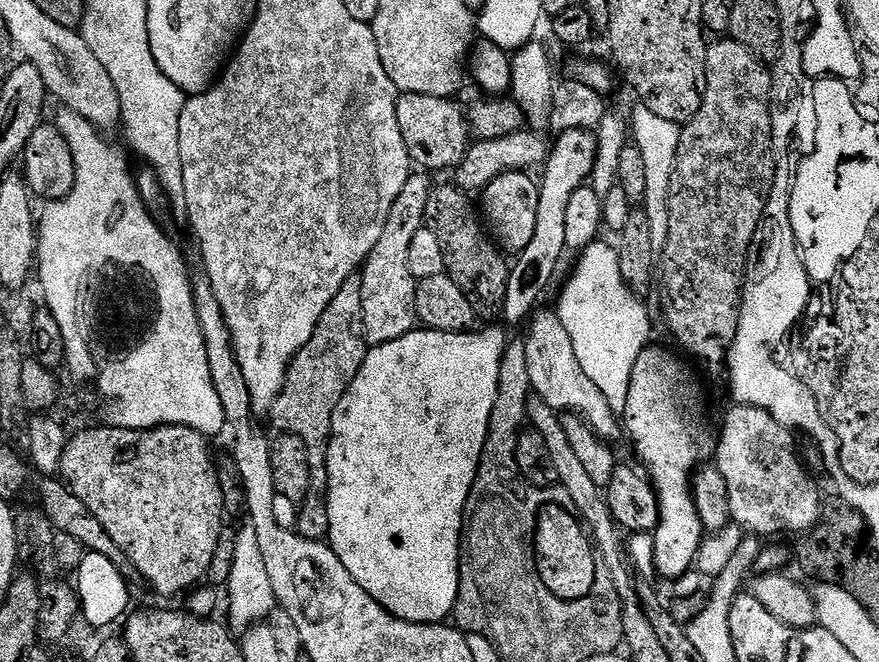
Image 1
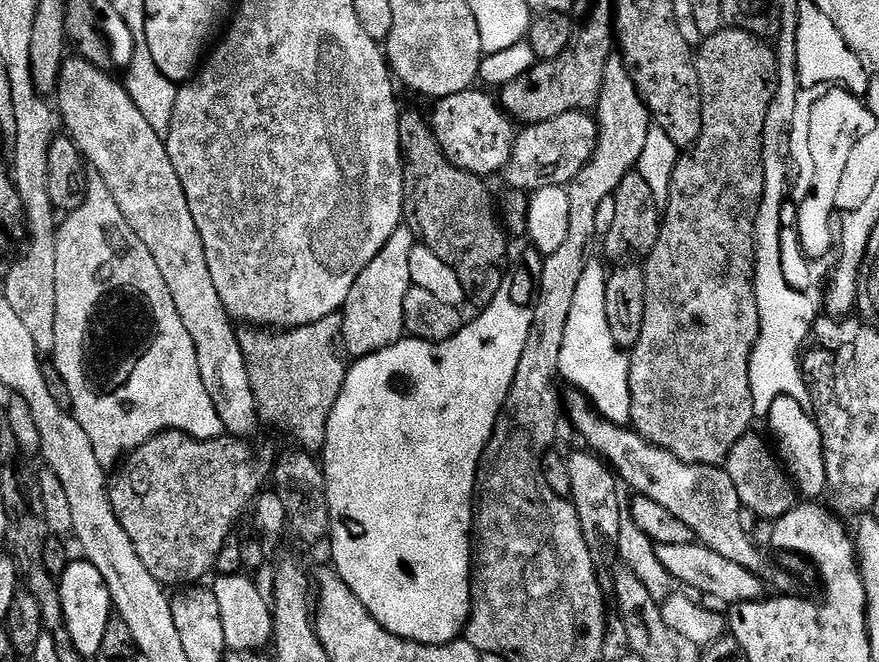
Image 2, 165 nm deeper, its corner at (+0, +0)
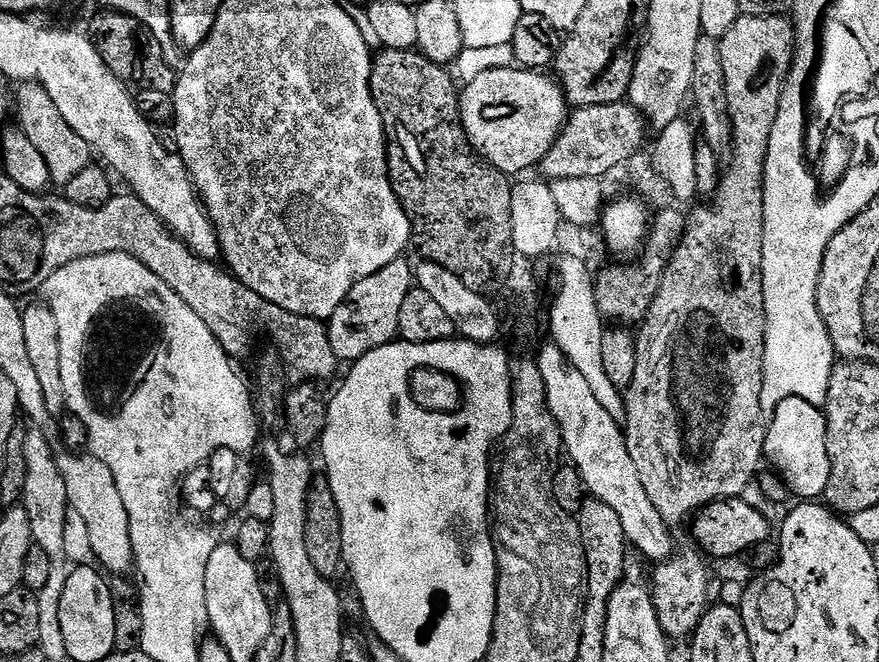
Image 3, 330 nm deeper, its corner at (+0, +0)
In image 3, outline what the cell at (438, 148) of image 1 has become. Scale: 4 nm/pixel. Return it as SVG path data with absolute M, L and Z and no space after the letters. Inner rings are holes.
M519 66L486 70L486 74L478 74L474 82L463 85L459 93L458 116L460 112L460 120L458 119L458 124L466 140L466 135L468 135L469 142L467 140L467 143L471 151L488 167L496 169L505 177L516 176L519 172L526 171L527 168L535 169L566 122L564 93L551 75L548 75L549 77L544 75L548 74L540 70L525 70Z

